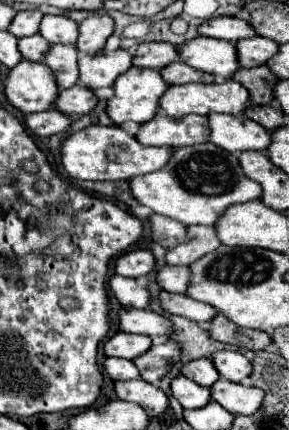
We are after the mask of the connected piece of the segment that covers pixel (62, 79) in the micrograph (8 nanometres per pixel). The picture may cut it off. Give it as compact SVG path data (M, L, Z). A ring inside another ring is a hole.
M53 44L45 56L45 64L53 70L59 88L71 88L79 80L77 48L73 44Z

